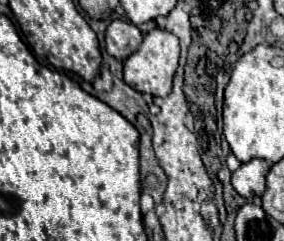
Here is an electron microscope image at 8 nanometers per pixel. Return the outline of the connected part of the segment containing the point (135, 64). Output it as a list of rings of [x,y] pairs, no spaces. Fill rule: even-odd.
[[[153,29],[145,35],[139,51],[133,53],[131,57],[127,57],[127,61],[125,61],[125,83],[139,93],[167,97],[171,93],[177,63],[179,63],[179,39],[173,33],[167,33],[163,29]]]

